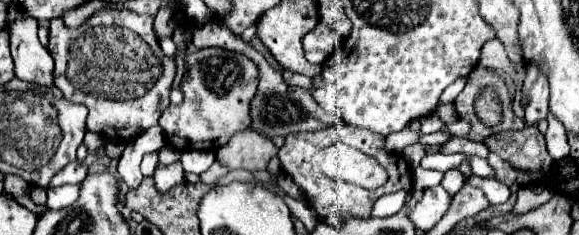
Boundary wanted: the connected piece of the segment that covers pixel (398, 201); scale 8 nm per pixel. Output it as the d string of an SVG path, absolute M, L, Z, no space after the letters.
M395 192L395 194L389 194L389 196L381 196L373 210L371 210L371 216L375 218L385 218L385 216L393 216L395 212L399 212L405 204L405 192Z

